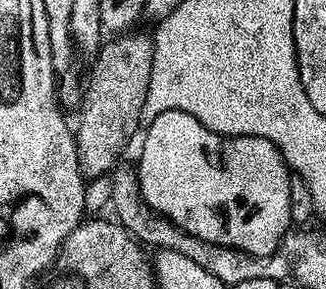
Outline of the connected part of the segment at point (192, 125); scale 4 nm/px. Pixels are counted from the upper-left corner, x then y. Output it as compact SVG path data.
M163 111L161 117L157 117L153 121L153 125L145 128L141 135L142 139L143 148L139 151L139 163L137 162L139 192L143 195L147 206L156 215L163 216L164 219L168 219L170 223L175 224L181 230L189 232L193 237L216 243L222 247L232 247L250 255L271 255L279 249L279 244L283 242L283 236L288 234L289 228L292 226L291 210L289 209L289 189L291 188L293 175L288 168L287 162L281 157L277 145L273 145L273 141L265 141L265 137L218 135L209 129L205 129L205 125L201 125L201 121L197 121L197 117L189 117L189 113L181 113L180 111Z

